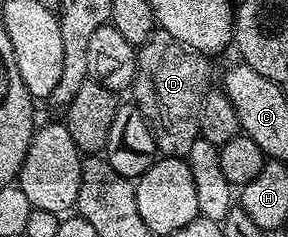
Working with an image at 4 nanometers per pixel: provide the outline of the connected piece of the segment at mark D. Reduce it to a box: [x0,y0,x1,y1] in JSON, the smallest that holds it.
[132,29,211,159]

